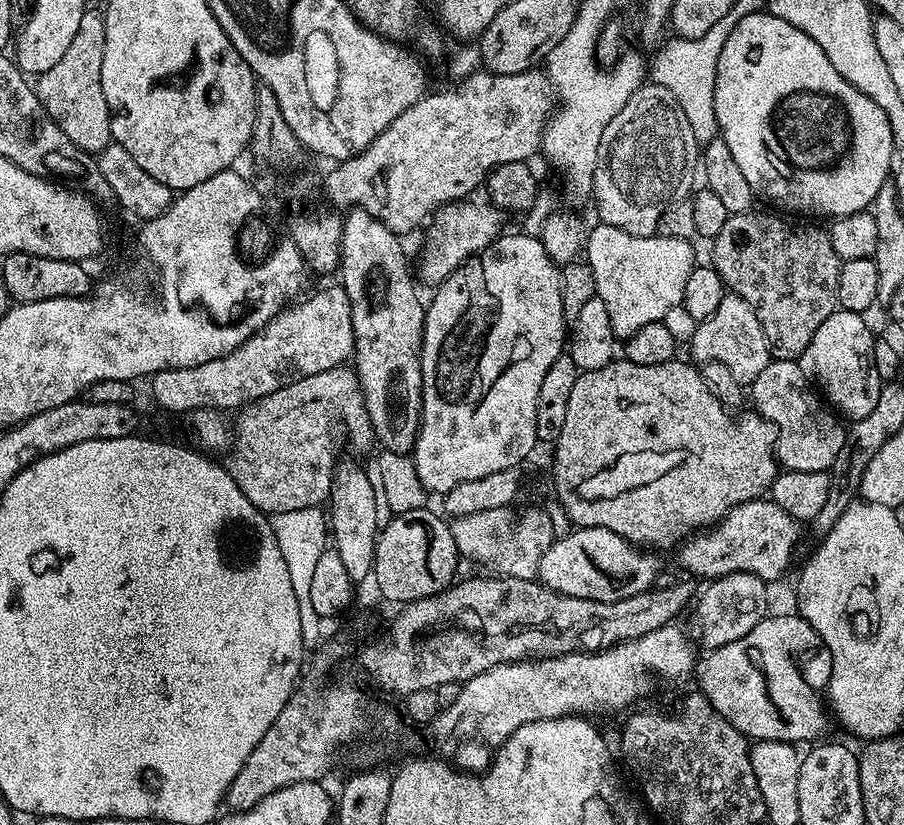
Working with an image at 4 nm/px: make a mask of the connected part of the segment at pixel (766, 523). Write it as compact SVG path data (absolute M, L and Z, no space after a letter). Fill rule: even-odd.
M770 498L734 506L715 526L699 529L675 549L676 560L692 578L705 576L711 582L731 572L752 572L773 582L788 568L792 551L800 540L801 525Z

